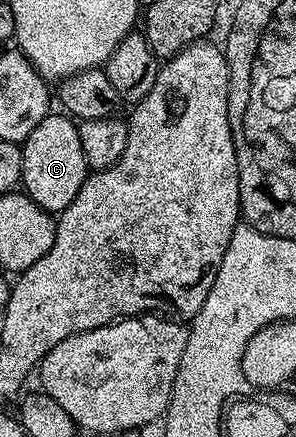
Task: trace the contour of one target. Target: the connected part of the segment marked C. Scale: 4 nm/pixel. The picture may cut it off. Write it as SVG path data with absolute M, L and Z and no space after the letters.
M48 113L41 121L41 125L37 125L37 129L33 129L33 133L29 133L29 137L21 145L23 148L22 190L42 211L52 213L64 211L72 203L73 197L77 197L77 193L81 193L81 185L89 174L89 168L85 161L85 149L81 149L81 137L76 120L63 113L55 114Z

